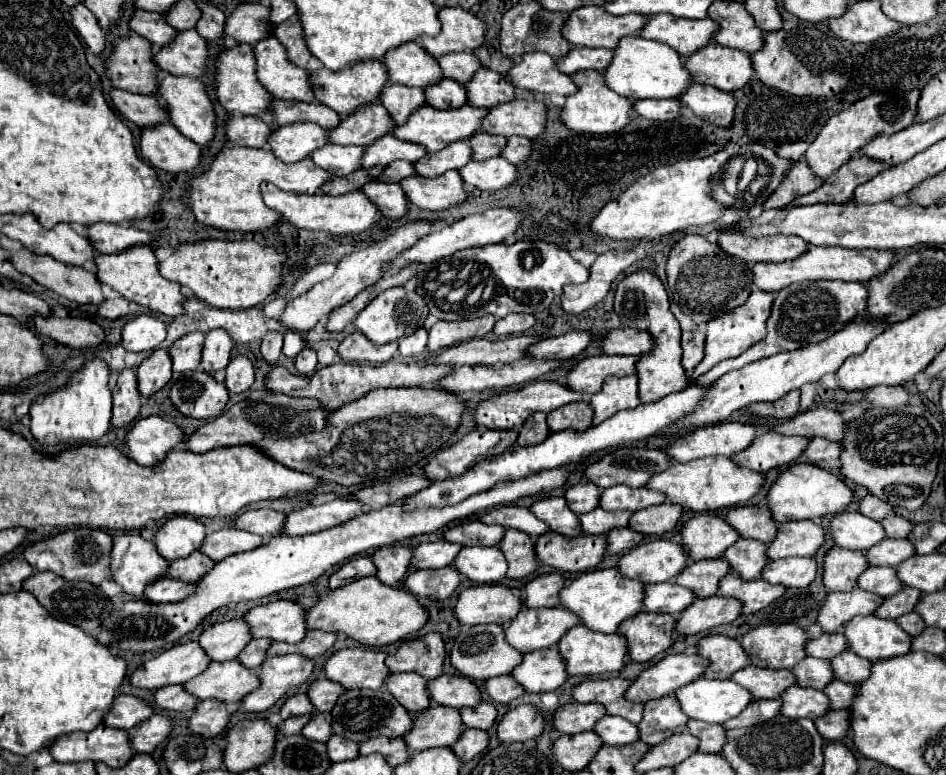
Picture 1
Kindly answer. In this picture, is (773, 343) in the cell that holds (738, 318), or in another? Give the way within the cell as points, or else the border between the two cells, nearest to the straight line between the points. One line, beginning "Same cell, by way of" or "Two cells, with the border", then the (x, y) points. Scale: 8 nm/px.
Two cells, with the border (741, 354), (751, 347), (753, 343), (758, 343), (767, 335), (766, 322), (771, 314), (771, 308)

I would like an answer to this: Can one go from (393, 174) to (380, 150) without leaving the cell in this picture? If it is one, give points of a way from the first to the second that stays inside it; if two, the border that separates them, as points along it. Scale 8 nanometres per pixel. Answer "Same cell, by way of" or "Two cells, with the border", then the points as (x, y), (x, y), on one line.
Two cells, with the border (386, 168), (391, 163), (394, 163), (398, 160), (405, 160), (414, 164)

